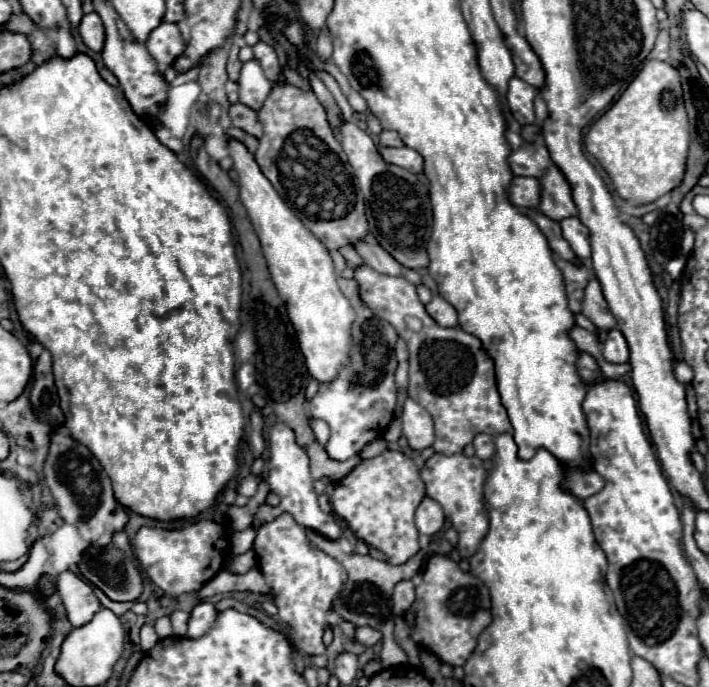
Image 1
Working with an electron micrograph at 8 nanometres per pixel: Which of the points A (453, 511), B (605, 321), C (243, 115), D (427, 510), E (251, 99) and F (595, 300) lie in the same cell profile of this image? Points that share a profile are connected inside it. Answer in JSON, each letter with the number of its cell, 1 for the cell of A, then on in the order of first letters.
{"A":1,"B":2,"C":3,"D":4,"E":5,"F":2}

